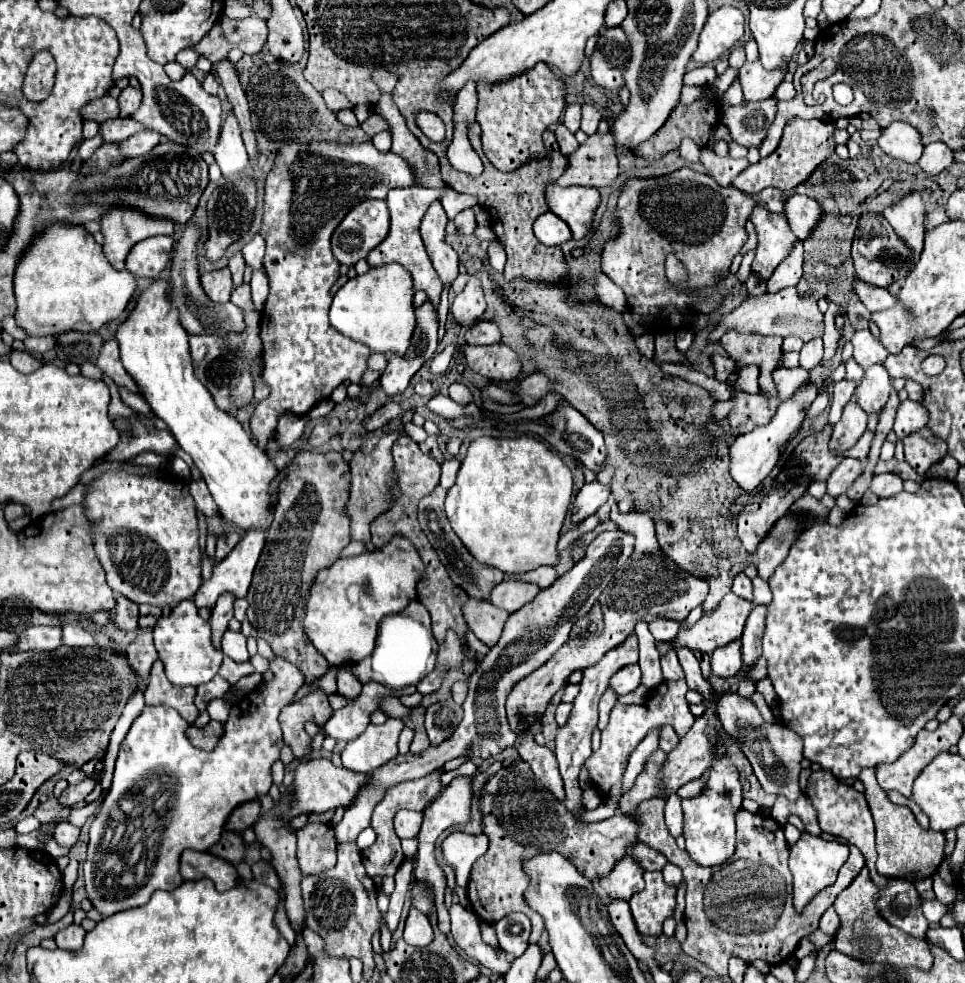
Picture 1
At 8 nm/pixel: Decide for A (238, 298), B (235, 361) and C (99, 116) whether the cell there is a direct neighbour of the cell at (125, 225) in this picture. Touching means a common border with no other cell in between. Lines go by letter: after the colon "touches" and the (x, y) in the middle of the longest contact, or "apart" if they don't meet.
A: apart
B: apart
C: apart

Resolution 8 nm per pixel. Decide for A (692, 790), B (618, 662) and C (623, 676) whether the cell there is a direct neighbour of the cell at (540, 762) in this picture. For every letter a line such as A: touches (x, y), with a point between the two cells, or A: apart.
A: apart
B: touches (560, 775)
C: apart

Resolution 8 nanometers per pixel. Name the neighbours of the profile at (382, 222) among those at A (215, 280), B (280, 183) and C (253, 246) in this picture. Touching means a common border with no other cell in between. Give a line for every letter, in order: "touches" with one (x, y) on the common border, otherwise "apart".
A: apart
B: touches (342, 220)
C: apart

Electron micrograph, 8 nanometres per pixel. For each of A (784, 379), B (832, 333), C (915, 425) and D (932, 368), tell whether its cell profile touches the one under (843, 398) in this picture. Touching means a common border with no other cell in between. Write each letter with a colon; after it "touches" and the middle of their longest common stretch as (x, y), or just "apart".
A: apart
B: apart
C: apart
D: apart

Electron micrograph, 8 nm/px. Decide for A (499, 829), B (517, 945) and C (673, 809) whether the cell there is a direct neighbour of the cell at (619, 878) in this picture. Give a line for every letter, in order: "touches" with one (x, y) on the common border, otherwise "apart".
A: touches (613, 867)
B: apart
C: apart

